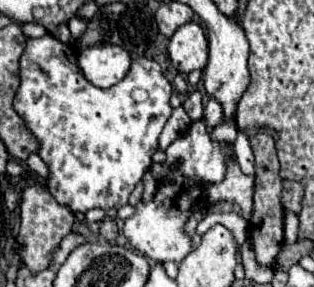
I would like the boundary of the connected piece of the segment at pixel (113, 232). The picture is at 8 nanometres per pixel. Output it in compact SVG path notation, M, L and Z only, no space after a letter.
M104 218L102 224L100 224L100 238L102 240L108 240L108 242L114 242L118 236L118 226L114 220L110 218Z

